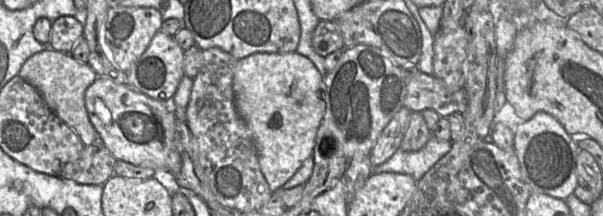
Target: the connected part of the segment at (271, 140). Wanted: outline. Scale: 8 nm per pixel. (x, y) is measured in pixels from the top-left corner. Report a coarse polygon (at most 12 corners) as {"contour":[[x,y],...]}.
{"contour":[[297,52],[237,62],[234,103],[272,193],[313,155],[324,76]]}

